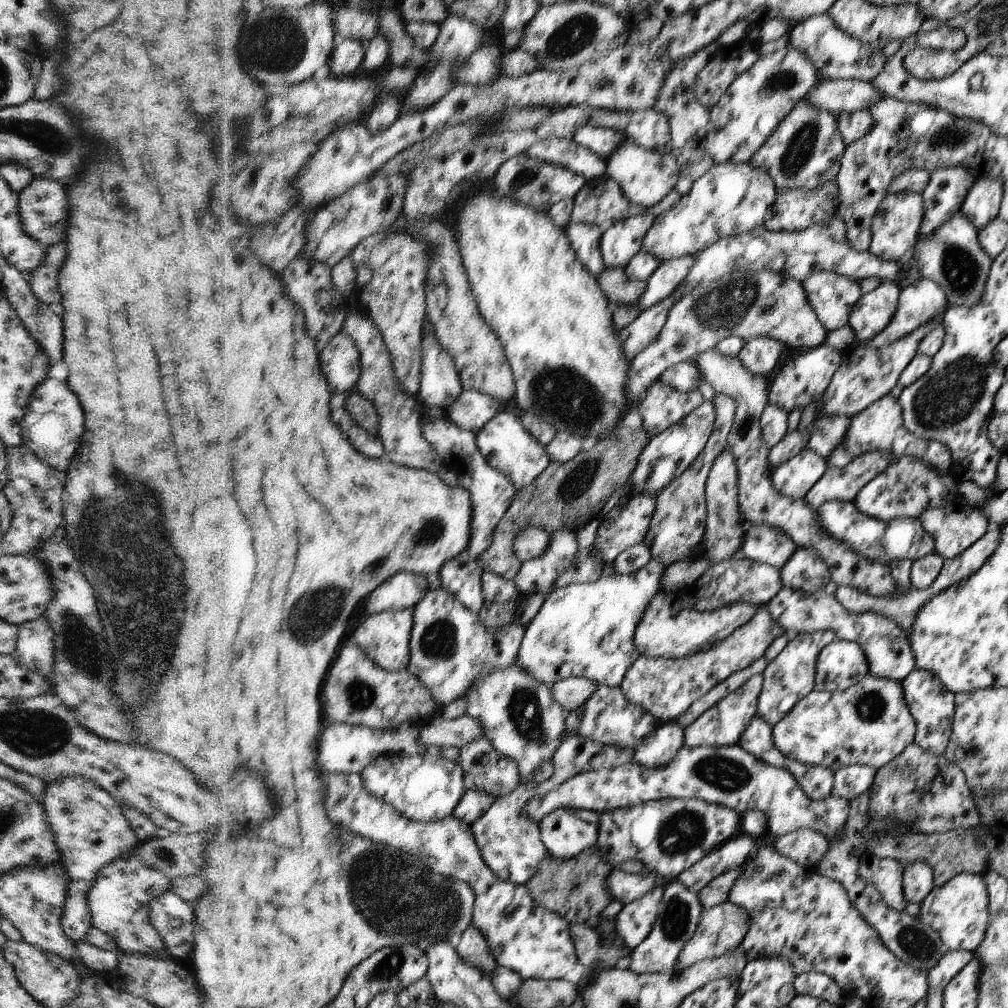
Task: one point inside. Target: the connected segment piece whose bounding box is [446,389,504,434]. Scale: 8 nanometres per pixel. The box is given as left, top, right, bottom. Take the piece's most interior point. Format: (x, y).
(474, 409)

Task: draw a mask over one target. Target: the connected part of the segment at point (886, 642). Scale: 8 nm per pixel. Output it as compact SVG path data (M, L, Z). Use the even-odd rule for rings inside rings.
M784 587L766 607L776 622L780 622L780 626L784 626L784 630L787 631L785 635L789 640L792 640L799 632L833 630L838 639L861 643L867 653L872 676L903 682L917 667L915 653L911 649L907 634L904 634L902 627L895 619L874 614L874 612L860 614L847 612L839 599L834 594L827 594L824 589L816 594L808 594L803 590Z

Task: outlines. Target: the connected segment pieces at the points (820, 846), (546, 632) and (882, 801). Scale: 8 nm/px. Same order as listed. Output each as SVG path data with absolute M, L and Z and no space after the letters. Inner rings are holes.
M799 828L778 837L775 849L786 858L794 859L805 868L814 868L828 854L829 840L811 828Z
M652 557L644 568L628 576L615 572L610 576L602 576L594 582L572 583L557 588L554 593L545 597L539 613L526 626L523 642L519 648L520 666L523 666L524 670L538 682L544 682L549 687L568 677L586 677L597 682L598 686L622 686L627 670L639 658L635 630L643 620L652 598L662 592L660 590L662 576L664 576L663 562Z
M916 742L890 764L877 769L868 804L866 838L884 835L905 835L911 832L932 834L956 828L977 827L982 824L979 806L968 788L964 772L946 760L944 755L934 756L922 750Z

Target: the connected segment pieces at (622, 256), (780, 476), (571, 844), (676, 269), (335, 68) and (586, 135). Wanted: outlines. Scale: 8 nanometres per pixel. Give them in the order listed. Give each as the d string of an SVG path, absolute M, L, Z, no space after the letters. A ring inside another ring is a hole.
M638 211L634 217L615 222L603 231L602 255L606 267L625 268L643 248L644 237L656 221L650 211Z
M805 447L782 466L771 469L772 486L788 498L804 499L827 472L827 467L825 459Z
M576 807L554 810L540 820L540 836L552 858L576 858L599 840L600 815Z
M693 255L663 261L648 279L646 294L635 305L645 311L647 308L658 304L661 300L668 298L686 280L692 266L694 266Z
M348 38L340 46L335 48L332 56L330 70L332 77L352 77L359 72L367 57L368 45L362 40Z
M584 126L583 129L578 129L574 133L573 139L580 146L595 151L600 158L607 159L616 152L616 148L626 137L623 132L611 128Z

